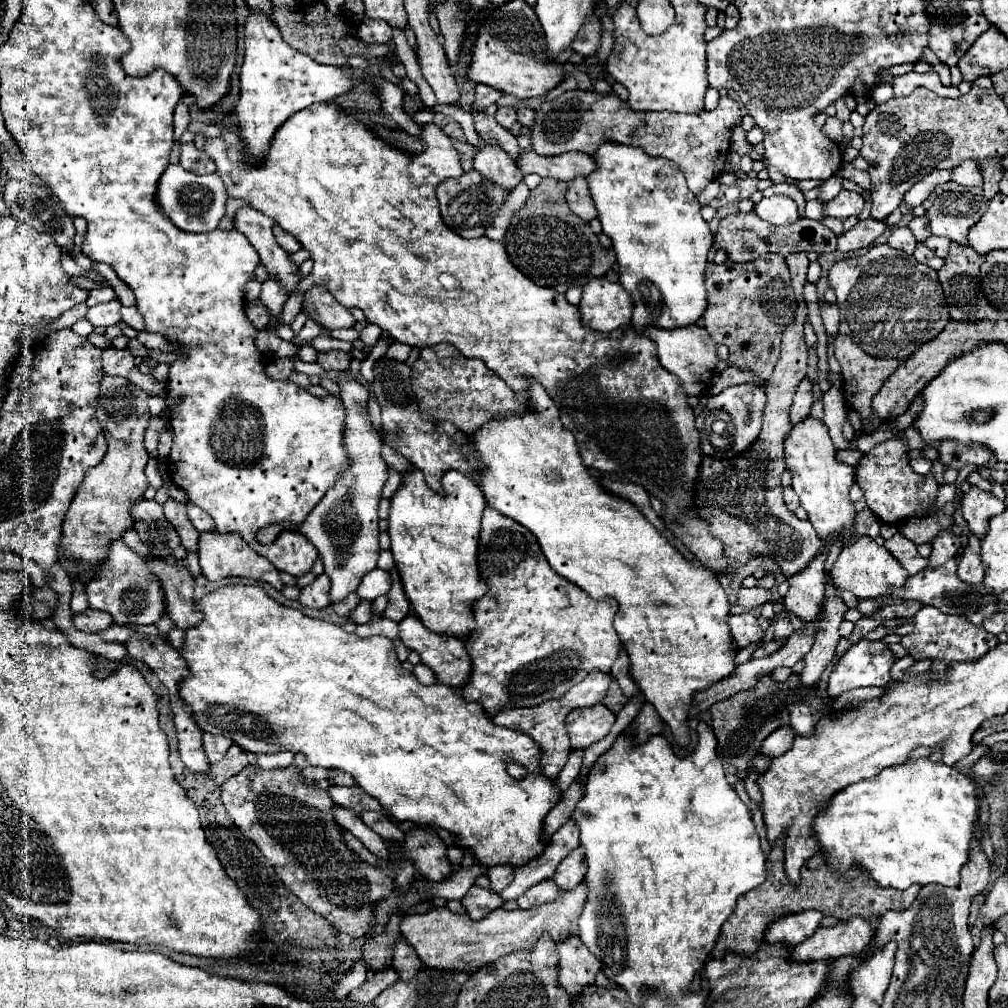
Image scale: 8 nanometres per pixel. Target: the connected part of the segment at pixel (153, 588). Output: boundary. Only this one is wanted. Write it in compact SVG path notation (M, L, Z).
M114 541L110 545L108 559L98 567L96 577L86 583L86 591L90 607L110 613L114 625L120 627L154 625L166 613L166 605L162 605L162 585L158 585L158 579L150 573L146 561L124 541Z

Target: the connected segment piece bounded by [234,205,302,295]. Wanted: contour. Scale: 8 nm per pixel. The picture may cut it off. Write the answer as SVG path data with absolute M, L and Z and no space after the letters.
M248 205L236 213L234 225L250 241L250 245L254 245L268 275L274 277L288 295L292 295L298 289L302 275L298 265L294 265L294 261L290 259L290 253L276 243L272 235L274 219Z

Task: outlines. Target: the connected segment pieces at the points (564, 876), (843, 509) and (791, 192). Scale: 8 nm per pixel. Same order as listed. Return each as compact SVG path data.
M574 849L562 863L558 865L554 873L554 881L560 889L574 889L578 881L582 881L586 875L586 861L584 861L584 849Z
M814 417L798 423L786 437L786 467L792 471L792 487L802 507L808 511L808 521L814 525L824 545L832 545L838 539L842 545L850 545L858 539L854 531L856 509L848 499L848 489L854 483L854 467L838 463L834 455L836 449L830 441L828 427Z
M788 183L784 184L773 184L766 190L762 192L763 197L771 197L773 195L783 194L789 196L790 198L794 199L798 206L799 215L802 217L802 213L805 208L806 200L800 191L796 189L793 185Z

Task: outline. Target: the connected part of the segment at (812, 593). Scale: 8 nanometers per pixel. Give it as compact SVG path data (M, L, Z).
M822 553L816 557L802 573L796 573L788 577L790 591L784 597L784 607L786 611L794 613L800 621L816 621L820 615L822 607L820 603L824 601L824 561L826 555Z

